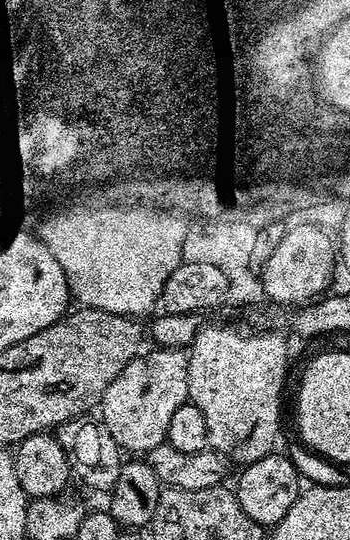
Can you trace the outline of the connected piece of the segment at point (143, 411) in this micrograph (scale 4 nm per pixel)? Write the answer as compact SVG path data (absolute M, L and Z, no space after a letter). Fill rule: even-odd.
M155 347L152 353L138 355L121 371L103 395L101 424L113 437L119 448L131 455L146 455L153 447L164 444L167 440L169 423L177 412L177 407L188 404L187 395L187 354L186 348L166 349Z

